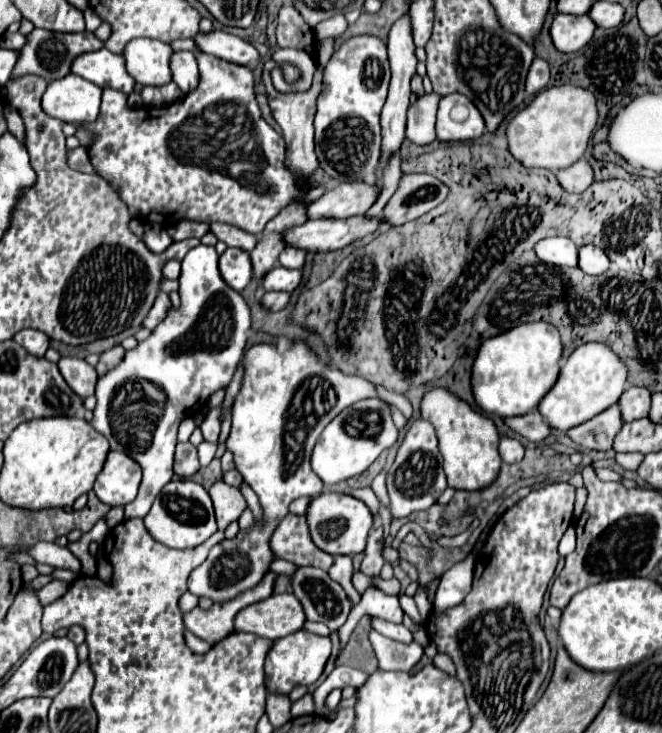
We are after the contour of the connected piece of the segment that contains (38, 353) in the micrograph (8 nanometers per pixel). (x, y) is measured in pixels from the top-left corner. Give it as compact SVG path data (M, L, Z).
M22 329L20 333L16 333L14 341L18 345L22 345L34 357L44 357L44 353L46 353L46 349L50 345L50 339L44 333L36 331L36 329Z

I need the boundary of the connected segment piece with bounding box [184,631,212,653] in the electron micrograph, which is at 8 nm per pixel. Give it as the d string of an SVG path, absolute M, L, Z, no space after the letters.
M184 631L184 635L186 635L186 645L188 645L194 653L208 653L208 651L212 649L212 645L210 645L210 643L206 643L206 641L198 639L198 637L196 637L196 635L192 635L190 631Z

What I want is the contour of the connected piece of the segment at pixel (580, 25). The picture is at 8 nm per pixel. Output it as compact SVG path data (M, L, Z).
M556 15L550 35L558 51L576 53L580 51L596 31L596 23L588 15Z

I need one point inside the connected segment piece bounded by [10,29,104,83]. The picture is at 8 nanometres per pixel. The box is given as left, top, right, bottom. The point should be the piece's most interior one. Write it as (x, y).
(50, 55)

